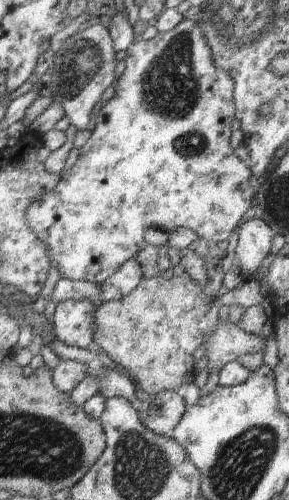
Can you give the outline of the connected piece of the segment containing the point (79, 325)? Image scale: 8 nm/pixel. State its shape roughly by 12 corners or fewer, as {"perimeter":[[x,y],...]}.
{"perimeter":[[56,303],[53,332],[63,344],[87,348],[99,305]]}

